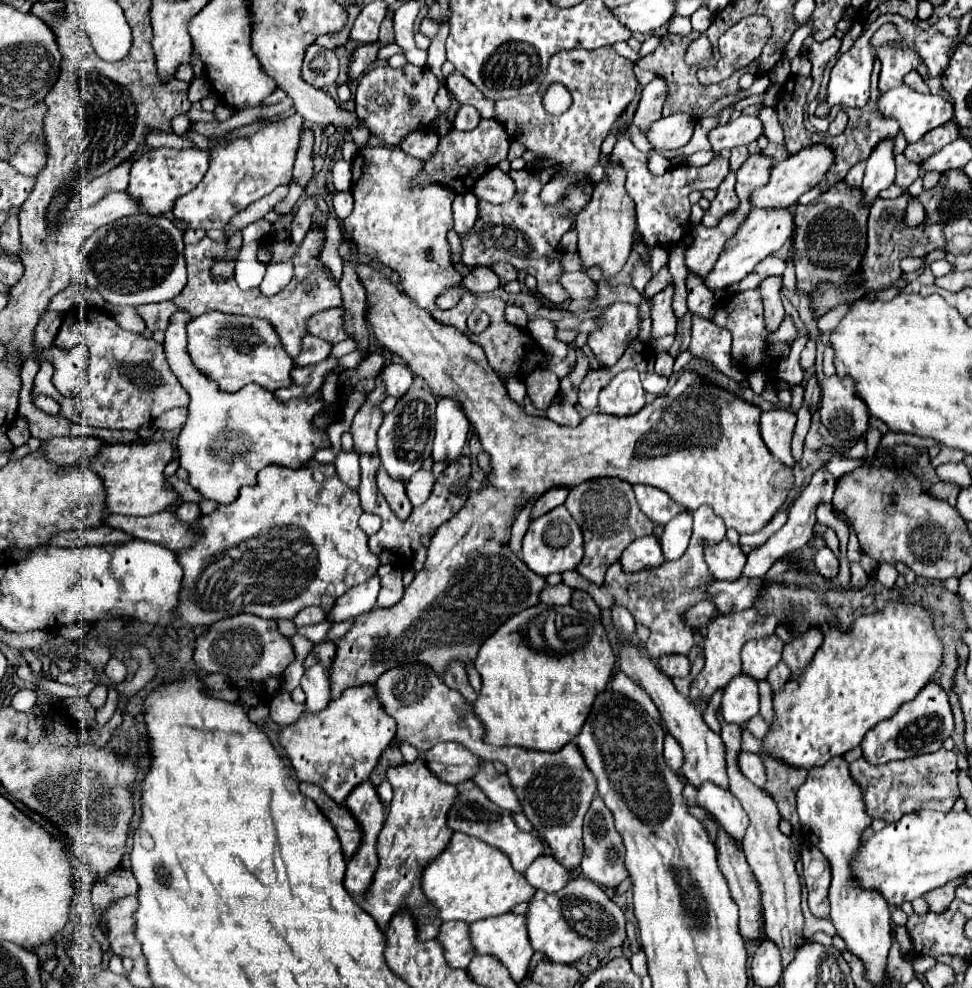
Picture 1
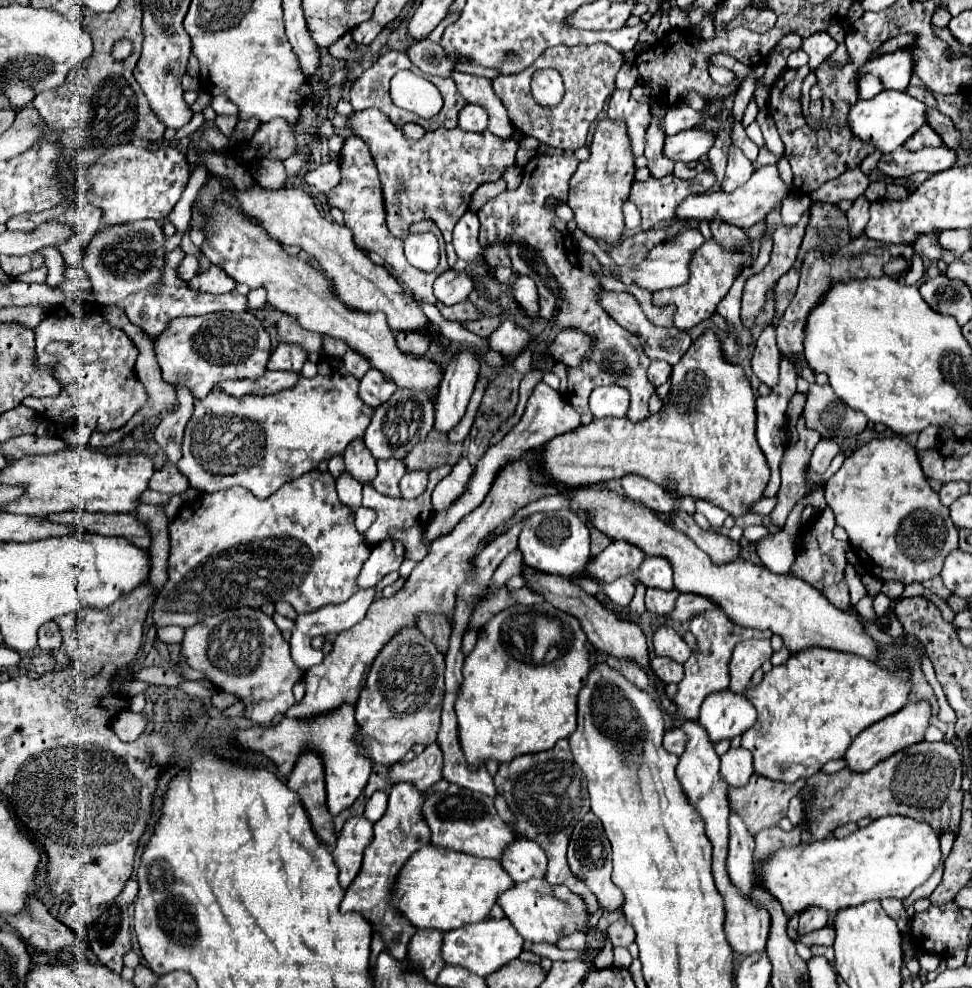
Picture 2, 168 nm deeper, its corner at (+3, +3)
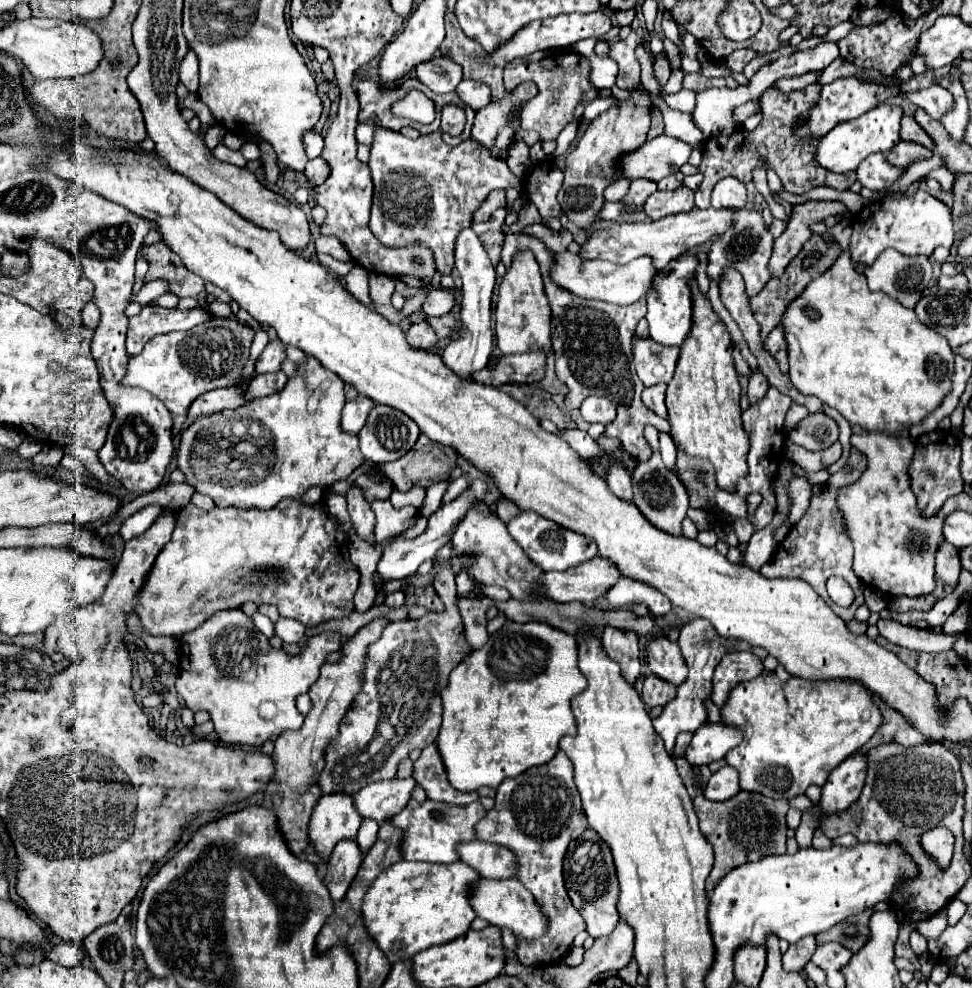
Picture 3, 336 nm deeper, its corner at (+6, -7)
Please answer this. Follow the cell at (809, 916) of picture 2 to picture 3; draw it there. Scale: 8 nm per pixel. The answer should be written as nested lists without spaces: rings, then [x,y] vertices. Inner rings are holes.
[[[806,936],[806,938],[798,940],[798,944],[790,944],[786,954],[782,956],[784,970],[786,972],[800,972],[806,966],[806,962],[810,960],[810,956],[814,954],[814,948],[816,948],[814,936]]]

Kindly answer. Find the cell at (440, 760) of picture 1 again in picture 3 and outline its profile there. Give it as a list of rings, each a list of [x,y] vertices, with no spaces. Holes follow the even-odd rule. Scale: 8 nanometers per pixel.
[[[412,776],[404,780],[378,780],[354,794],[354,802],[362,818],[374,818],[378,824],[382,824],[386,818],[396,816],[410,802],[416,786],[418,784],[412,780]]]

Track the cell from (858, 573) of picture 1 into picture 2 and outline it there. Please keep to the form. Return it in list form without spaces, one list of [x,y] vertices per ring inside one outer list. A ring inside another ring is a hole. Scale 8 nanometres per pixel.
[[[861,598],[859,604],[855,606],[855,610],[859,612],[861,618],[865,618],[867,622],[875,622],[877,620],[877,614],[873,610],[873,598]]]

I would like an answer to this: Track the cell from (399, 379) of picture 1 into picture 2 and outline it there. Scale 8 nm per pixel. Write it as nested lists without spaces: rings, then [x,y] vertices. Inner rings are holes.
[[[369,370],[363,380],[359,382],[359,398],[371,406],[371,408],[377,408],[381,406],[383,402],[387,402],[391,398],[391,394],[397,390],[397,386],[393,382],[385,382],[385,378],[381,376],[379,370]]]

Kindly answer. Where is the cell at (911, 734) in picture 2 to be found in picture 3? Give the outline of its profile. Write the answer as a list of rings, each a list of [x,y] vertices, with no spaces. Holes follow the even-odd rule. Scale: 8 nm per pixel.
[[[854,752],[842,760],[834,772],[830,772],[828,782],[822,786],[820,806],[824,812],[836,812],[848,808],[862,792],[868,772],[866,752]]]

